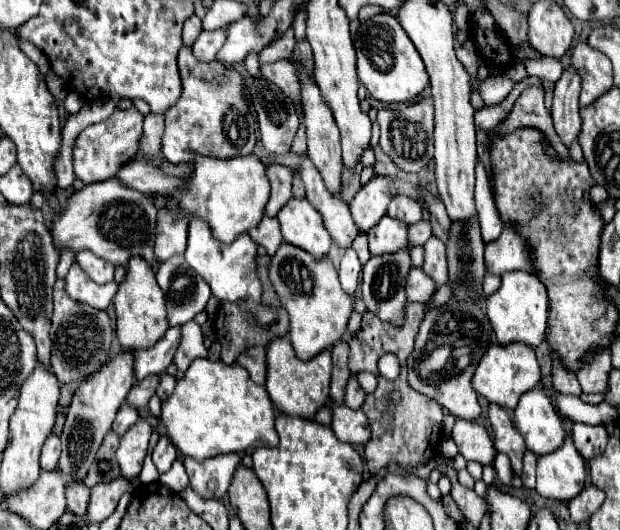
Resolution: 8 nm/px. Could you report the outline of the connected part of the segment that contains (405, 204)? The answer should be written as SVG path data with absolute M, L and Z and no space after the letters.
M397 195L391 205L389 205L389 211L387 211L391 217L399 219L399 221L405 221L405 223L419 223L423 219L423 207L417 199L411 199L411 197L405 197L405 195Z

